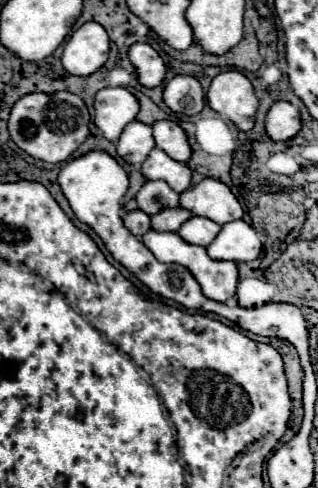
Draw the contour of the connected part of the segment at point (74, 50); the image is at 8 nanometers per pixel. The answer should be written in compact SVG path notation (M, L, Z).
M98 22L82 24L66 42L62 66L74 76L90 76L108 60L110 38Z

